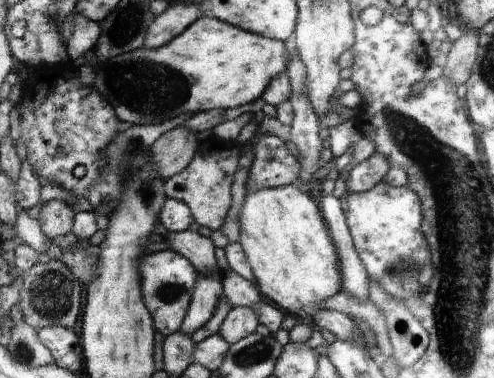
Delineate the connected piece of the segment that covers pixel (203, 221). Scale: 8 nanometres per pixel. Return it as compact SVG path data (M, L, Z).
M214 135L200 141L196 155L188 167L164 181L166 198L182 201L190 209L193 221L204 231L220 230L224 225L224 217L231 208L231 187L240 154L241 149L237 141L225 142Z

